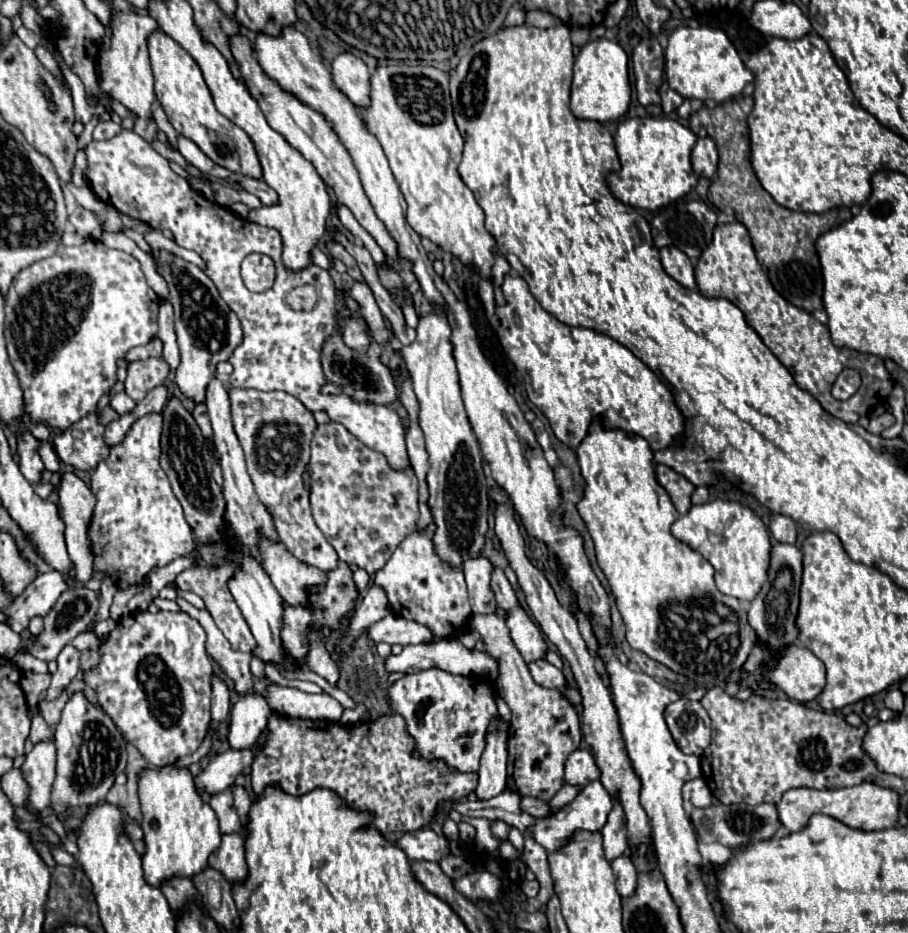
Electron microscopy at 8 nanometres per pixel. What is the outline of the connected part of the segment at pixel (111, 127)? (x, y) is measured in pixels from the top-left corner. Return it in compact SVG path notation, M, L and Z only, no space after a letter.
M112 120L110 122L98 122L94 128L94 140L108 140L120 132L122 132L122 126L112 122Z

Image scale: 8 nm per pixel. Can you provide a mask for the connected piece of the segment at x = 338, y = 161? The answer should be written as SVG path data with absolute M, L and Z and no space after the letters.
M234 34L228 38L230 42L230 50L232 50L232 56L234 56L234 62L238 66L238 72L244 80L244 84L248 86L250 94L254 96L254 100L260 104L268 124L276 130L276 132L282 132L282 136L286 136L286 140L290 140L290 144L294 144L294 148L298 148L302 152L302 156L306 156L306 160L310 160L318 174L322 176L322 180L334 190L336 198L348 206L352 210L352 214L356 216L356 220L360 222L360 226L364 230L368 230L374 240L378 242L378 246L386 252L388 258L394 258L398 260L398 254L396 254L396 244L394 240L390 238L390 234L386 232L384 224L378 220L378 216L374 214L364 190L362 190L362 184L360 184L360 178L358 178L358 170L354 168L352 164L352 158L348 154L348 150L342 146L342 142L338 140L336 132L332 130L330 122L316 110L312 110L310 106L306 106L304 102L300 102L294 94L286 92L274 78L270 78L262 66L258 64L256 56L254 56L254 50L252 50L252 44L246 36L242 34Z

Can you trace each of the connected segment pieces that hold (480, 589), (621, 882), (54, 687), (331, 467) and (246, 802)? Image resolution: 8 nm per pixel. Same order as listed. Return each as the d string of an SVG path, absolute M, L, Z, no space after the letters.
M480 556L478 560L466 560L462 570L466 578L472 614L496 614L494 592L490 588L492 564L484 556Z
M622 854L616 860L612 860L612 870L616 876L618 894L620 896L632 896L634 888L636 888L636 872L634 872L634 864L632 864L630 856Z
M68 644L66 648L62 648L62 652L58 656L58 670L52 676L50 688L46 690L46 698L54 700L62 692L62 688L66 688L72 682L78 668L80 668L80 650L76 650L72 644Z
M330 422L328 426L318 426L314 434L308 472L310 472L310 508L316 526L324 532L326 540L332 544L340 560L344 560L346 564L356 564L358 568L364 568L370 576L374 576L374 572L378 572L392 556L394 548L408 534L414 532L414 524L418 522L418 480L414 470L390 468L384 454L362 444L342 424Z
M232 786L232 792L234 792L234 808L238 810L242 824L246 824L246 812L250 810L250 796L248 796L246 788L242 788L242 786Z

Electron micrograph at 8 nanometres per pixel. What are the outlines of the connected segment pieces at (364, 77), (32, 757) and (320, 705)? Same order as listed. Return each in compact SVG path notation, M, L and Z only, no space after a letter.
M342 52L332 60L330 72L334 86L354 104L366 104L366 100L370 100L370 72L364 60L352 52Z
M52 740L34 744L32 752L26 754L26 762L22 764L22 772L26 782L30 784L30 800L28 810L38 814L50 804L52 782L56 776L56 746Z
M268 686L268 704L280 716L302 720L340 720L344 708L338 700L322 694L306 694L298 688Z

